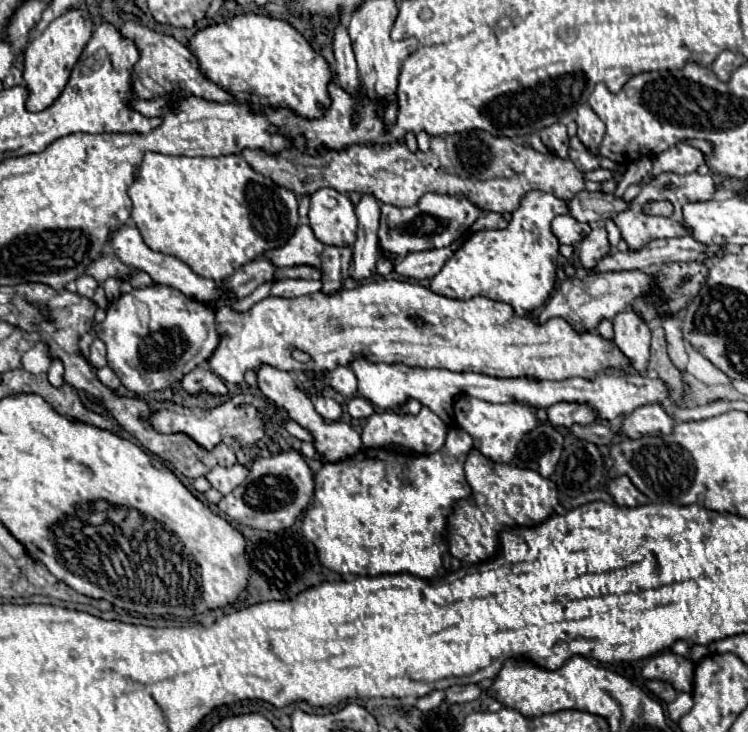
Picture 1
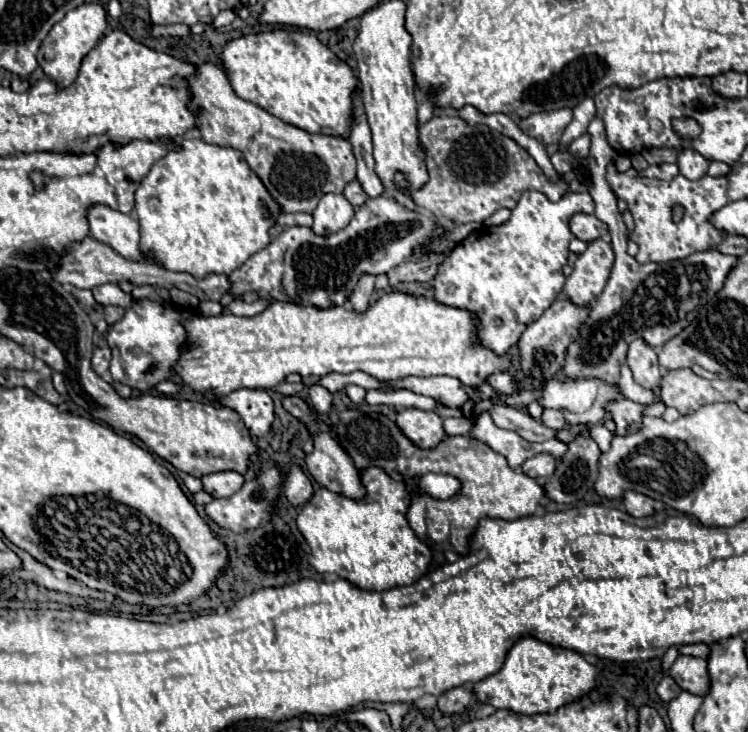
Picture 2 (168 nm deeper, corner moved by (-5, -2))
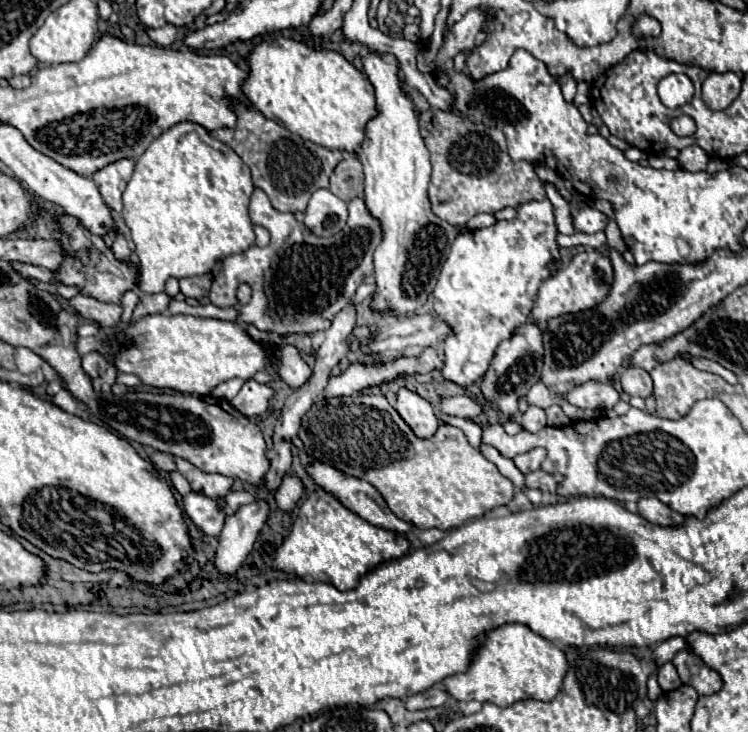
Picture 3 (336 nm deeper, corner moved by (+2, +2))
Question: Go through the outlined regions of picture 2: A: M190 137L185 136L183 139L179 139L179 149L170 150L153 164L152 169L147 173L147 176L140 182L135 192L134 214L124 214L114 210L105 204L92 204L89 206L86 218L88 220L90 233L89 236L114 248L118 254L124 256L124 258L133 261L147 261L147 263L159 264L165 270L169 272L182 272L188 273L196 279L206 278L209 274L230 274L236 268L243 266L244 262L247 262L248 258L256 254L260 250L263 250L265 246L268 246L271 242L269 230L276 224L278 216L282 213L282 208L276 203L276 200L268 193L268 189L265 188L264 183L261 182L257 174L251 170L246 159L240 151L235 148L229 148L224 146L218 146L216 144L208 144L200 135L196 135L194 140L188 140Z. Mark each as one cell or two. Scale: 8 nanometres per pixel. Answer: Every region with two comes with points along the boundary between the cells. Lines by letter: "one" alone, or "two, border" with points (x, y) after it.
A: two, border (134, 214), (138, 222), (138, 248), (146, 259)

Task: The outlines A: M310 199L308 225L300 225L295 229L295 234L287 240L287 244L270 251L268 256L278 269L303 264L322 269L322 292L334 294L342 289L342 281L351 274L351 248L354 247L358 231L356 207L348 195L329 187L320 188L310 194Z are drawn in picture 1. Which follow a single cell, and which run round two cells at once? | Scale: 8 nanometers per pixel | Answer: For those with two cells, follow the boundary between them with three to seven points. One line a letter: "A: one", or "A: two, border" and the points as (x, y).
A: two, border (309, 224), (317, 239), (328, 245), (348, 246), (350, 248)

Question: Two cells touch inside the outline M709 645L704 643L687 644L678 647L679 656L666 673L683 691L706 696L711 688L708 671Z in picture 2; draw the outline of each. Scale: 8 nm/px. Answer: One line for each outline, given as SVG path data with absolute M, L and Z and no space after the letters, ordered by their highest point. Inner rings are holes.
M704 643L687 644L678 647L679 655L690 655L698 658L708 659L709 652L709 645L706 645Z
M679 655L666 673L683 691L706 696L711 688L707 659L690 655Z

